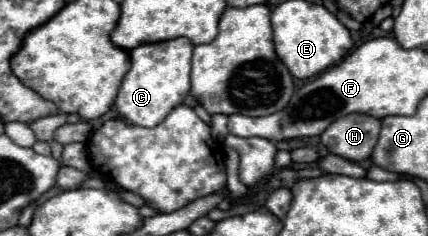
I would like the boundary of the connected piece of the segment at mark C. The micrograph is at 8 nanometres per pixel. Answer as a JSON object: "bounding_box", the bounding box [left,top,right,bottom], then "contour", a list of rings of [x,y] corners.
{"bounding_box":[115,38,193,126],"contour":[[[173,38],[155,44],[141,44],[133,48],[131,54],[131,70],[125,74],[119,94],[115,98],[115,106],[119,114],[137,126],[157,126],[165,120],[165,116],[179,106],[189,94],[189,74],[191,74],[191,54],[193,44],[189,38]]]}

